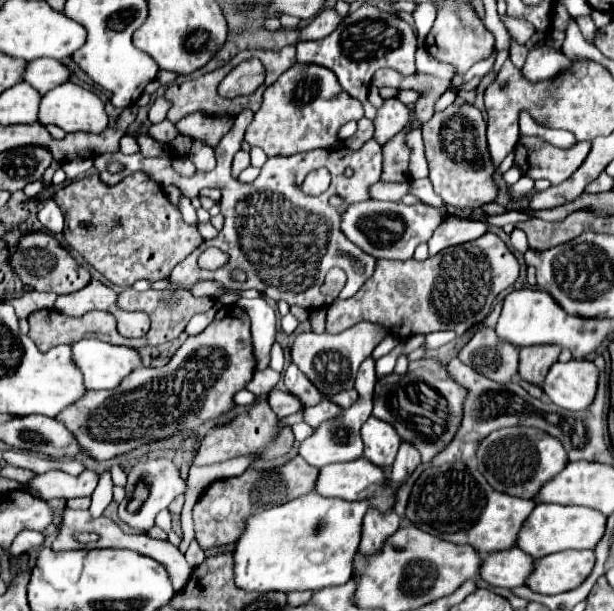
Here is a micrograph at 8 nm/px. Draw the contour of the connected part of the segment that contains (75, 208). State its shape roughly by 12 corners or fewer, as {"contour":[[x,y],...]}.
{"contour":[[147,174],[55,194],[65,240],[115,286],[201,242]]}

